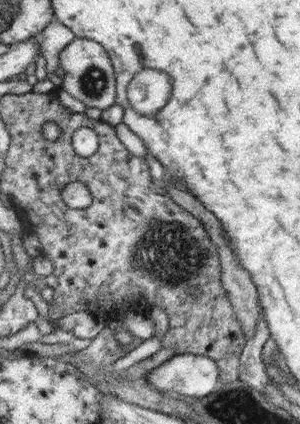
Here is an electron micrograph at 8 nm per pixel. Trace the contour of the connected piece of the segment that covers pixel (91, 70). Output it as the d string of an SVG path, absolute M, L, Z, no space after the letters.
M76 37L60 54L60 67L66 72L61 88L83 101L88 107L100 109L118 103L118 81L115 67L106 47L93 40Z

